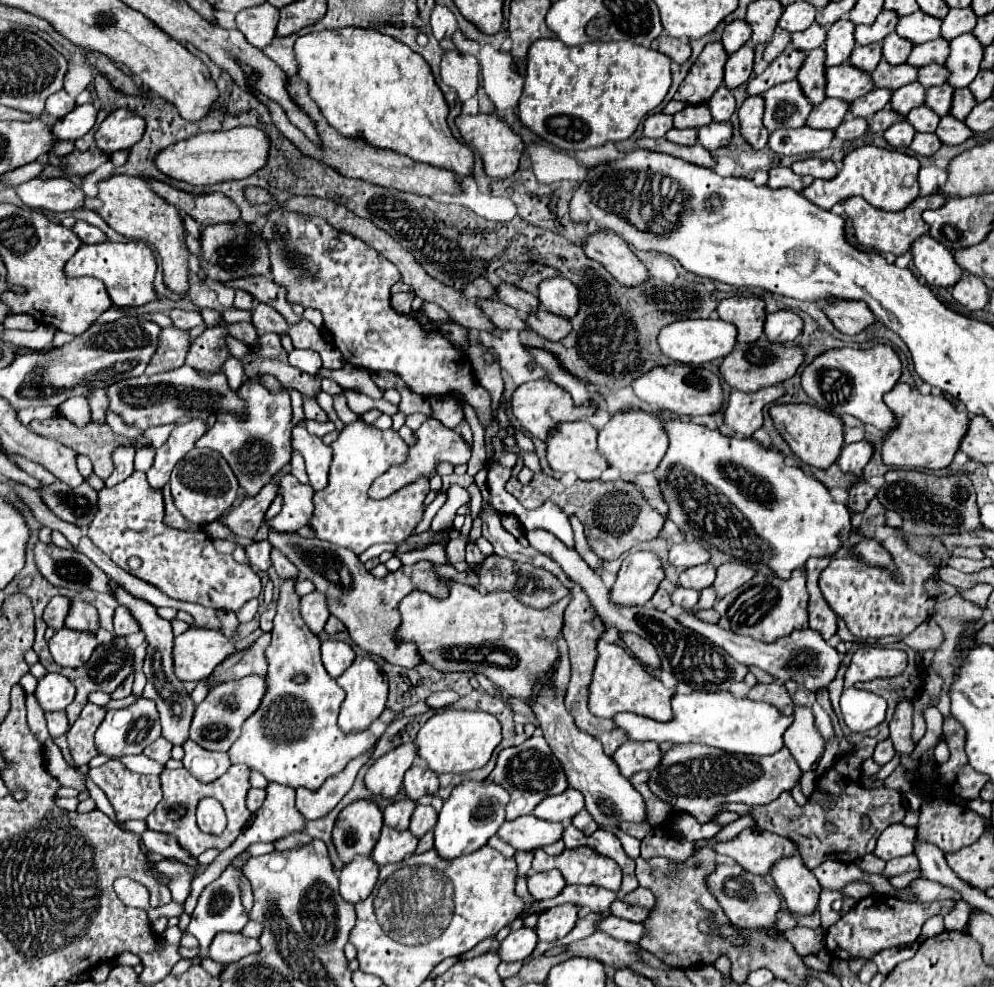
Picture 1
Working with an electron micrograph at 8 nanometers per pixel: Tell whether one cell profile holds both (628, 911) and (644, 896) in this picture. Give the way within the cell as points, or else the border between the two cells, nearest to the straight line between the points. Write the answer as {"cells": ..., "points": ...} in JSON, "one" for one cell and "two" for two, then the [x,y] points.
{"cells":"two","points":[[623,898],[625,902],[640,907],[645,907],[646,909],[650,909]]}

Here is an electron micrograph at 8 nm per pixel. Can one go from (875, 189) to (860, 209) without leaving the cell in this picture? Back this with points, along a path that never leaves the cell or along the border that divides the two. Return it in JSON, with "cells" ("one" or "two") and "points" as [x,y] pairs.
{"cells":"two","points":[[842,203],[852,197],[861,197],[867,200],[869,204],[875,206],[875,208],[888,210],[889,212],[900,212],[905,210],[914,200]]}

